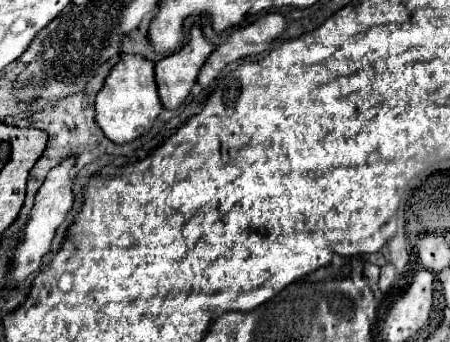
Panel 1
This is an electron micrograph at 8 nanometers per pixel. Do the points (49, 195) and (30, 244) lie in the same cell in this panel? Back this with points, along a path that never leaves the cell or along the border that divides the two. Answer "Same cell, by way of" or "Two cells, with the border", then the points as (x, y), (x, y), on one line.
Same cell, by way of (40, 219)

